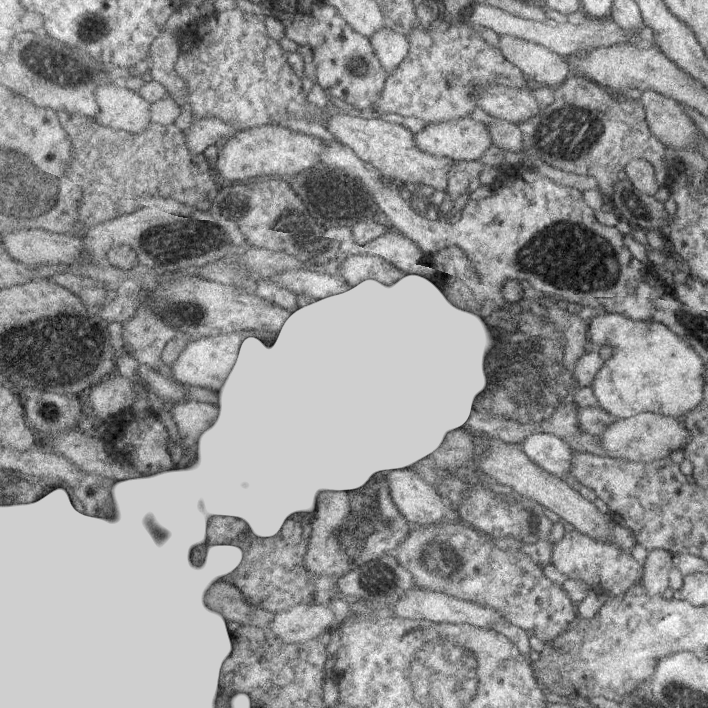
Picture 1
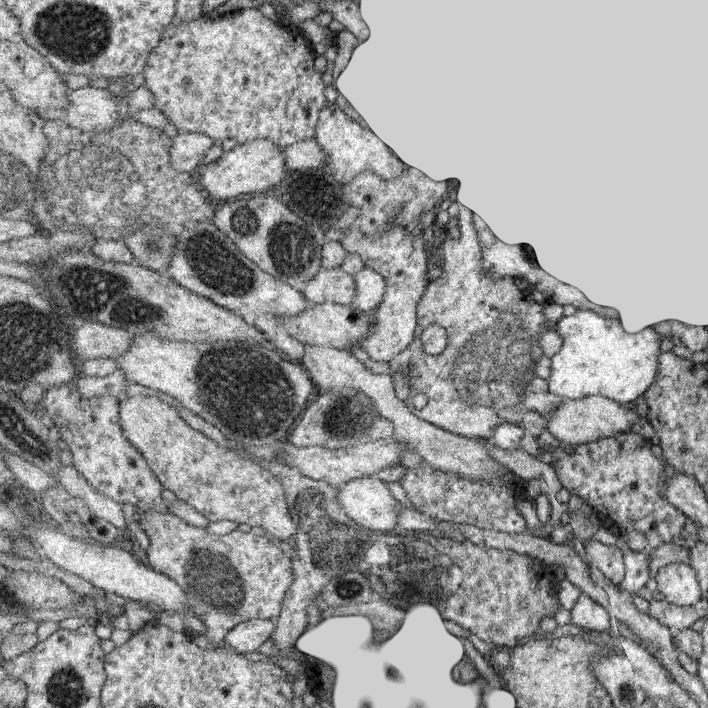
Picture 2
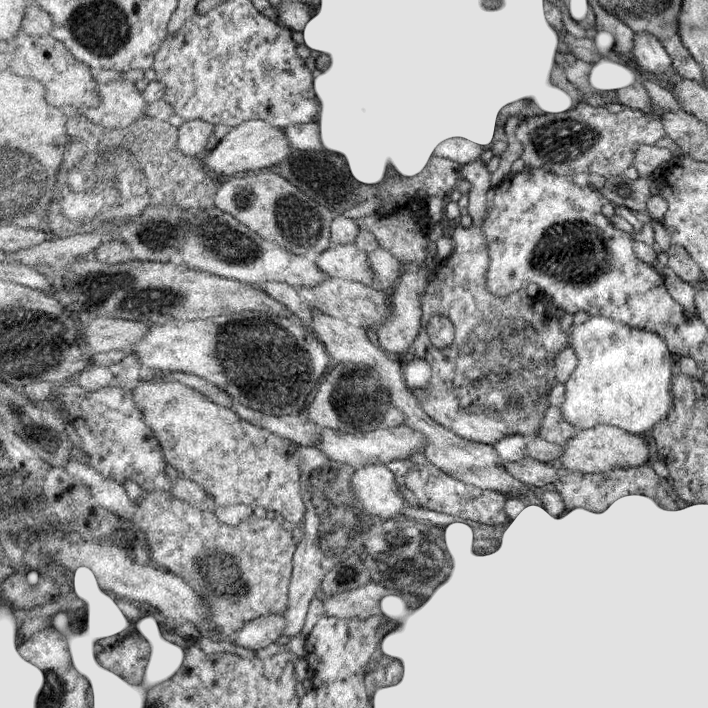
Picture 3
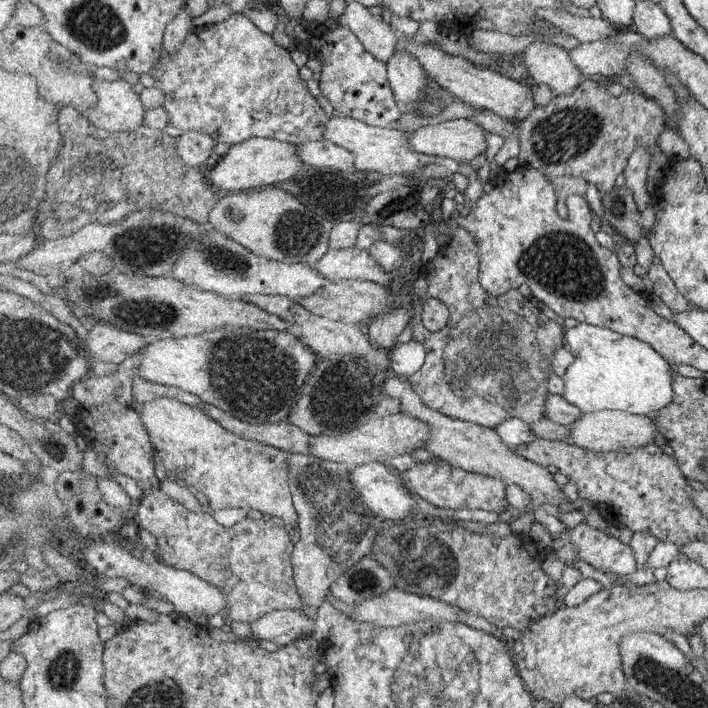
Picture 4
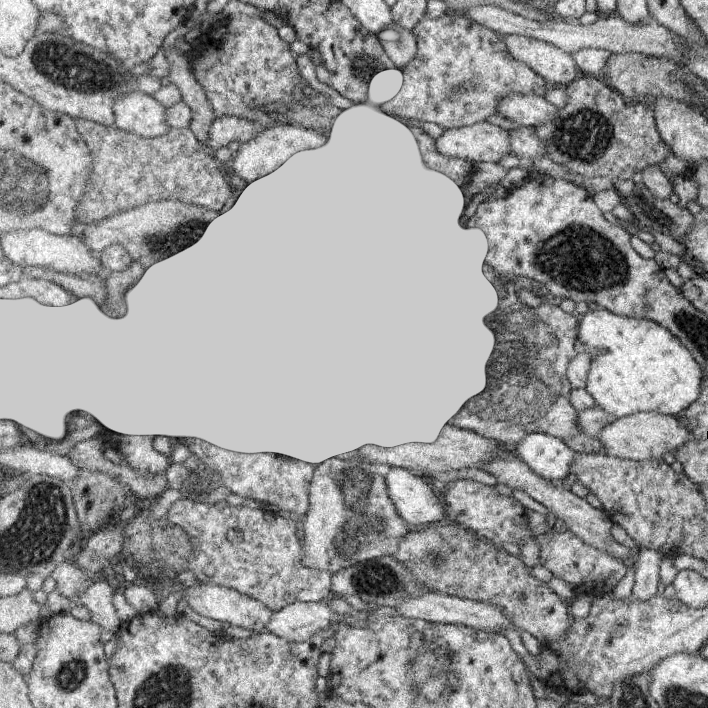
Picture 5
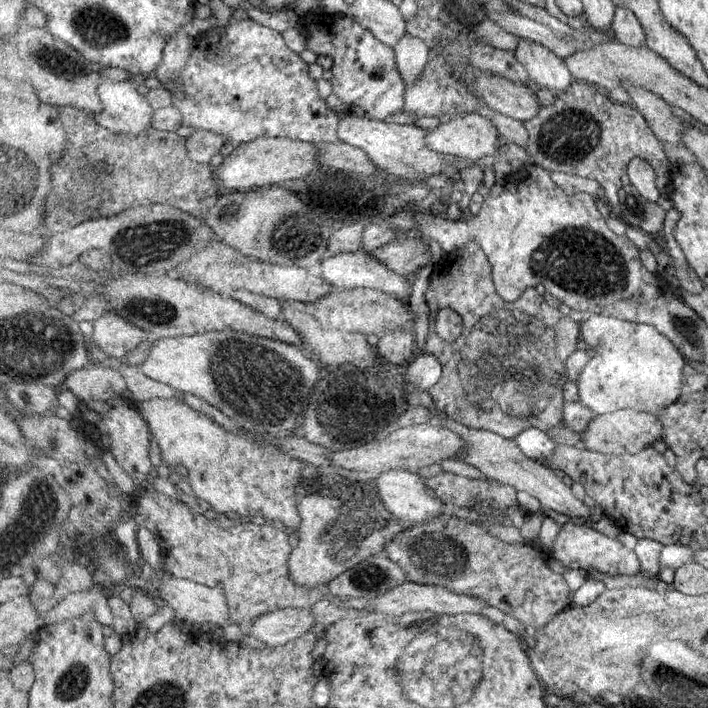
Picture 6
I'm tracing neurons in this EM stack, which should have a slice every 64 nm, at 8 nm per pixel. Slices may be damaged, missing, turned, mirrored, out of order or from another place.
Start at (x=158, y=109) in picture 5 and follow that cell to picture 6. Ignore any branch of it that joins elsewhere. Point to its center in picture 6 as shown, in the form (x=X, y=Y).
(x=125, y=112)

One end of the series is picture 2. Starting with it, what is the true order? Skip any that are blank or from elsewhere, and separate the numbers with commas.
2, 3, 4, 6, 1, 5

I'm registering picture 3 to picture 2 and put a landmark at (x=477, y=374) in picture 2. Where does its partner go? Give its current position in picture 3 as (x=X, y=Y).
(x=480, y=376)

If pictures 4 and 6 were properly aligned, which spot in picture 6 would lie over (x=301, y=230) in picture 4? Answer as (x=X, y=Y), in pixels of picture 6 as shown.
(x=297, y=231)

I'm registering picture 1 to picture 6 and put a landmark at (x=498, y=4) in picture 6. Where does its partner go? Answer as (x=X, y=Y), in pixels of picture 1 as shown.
(x=486, y=3)

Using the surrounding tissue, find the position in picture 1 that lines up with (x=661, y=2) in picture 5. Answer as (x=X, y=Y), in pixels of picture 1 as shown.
(x=651, y=0)

